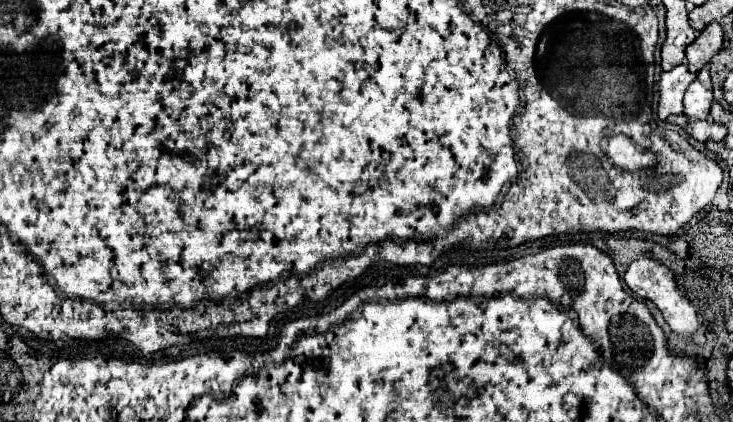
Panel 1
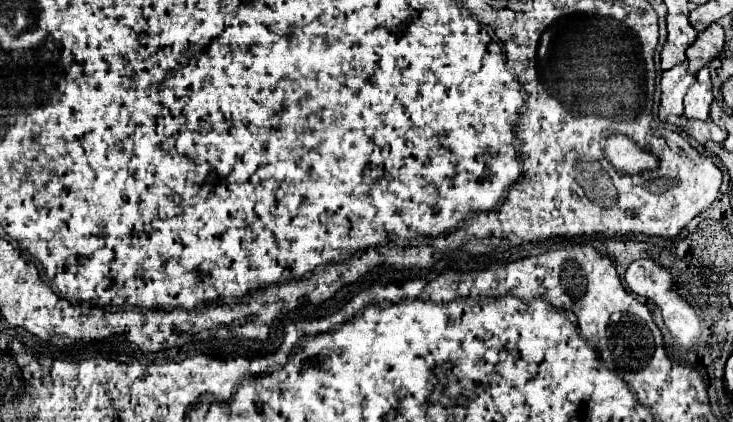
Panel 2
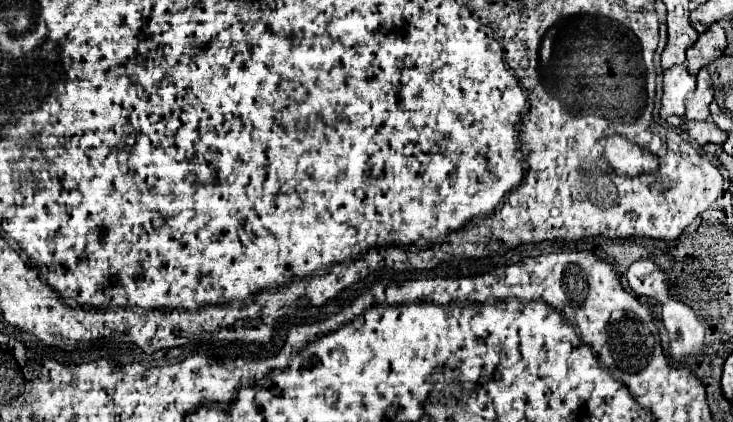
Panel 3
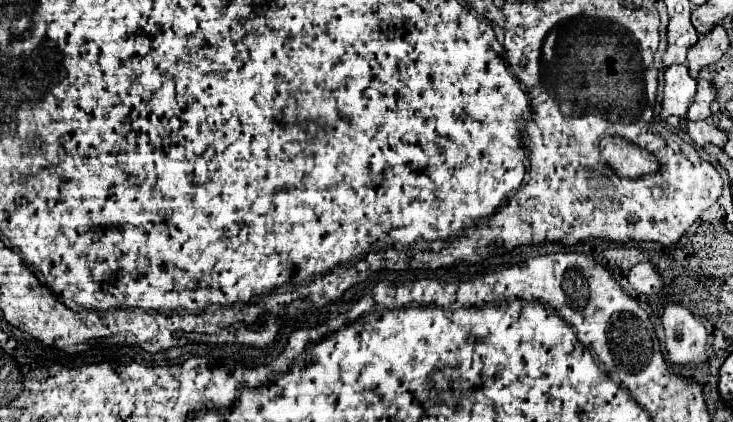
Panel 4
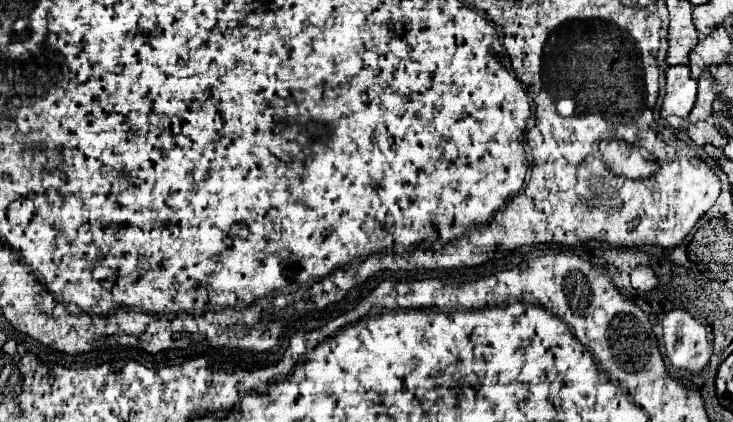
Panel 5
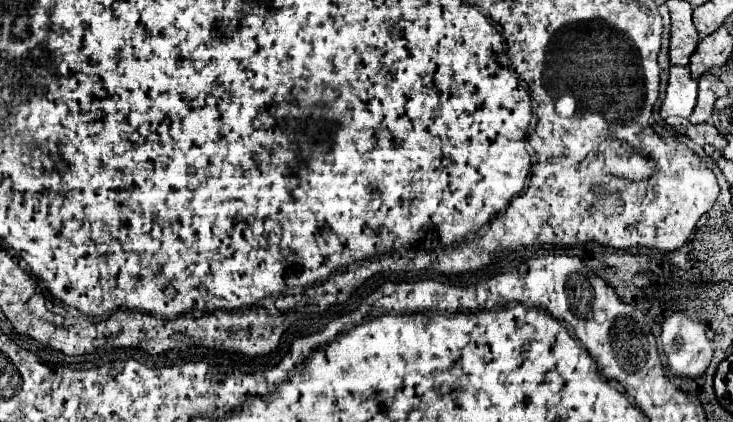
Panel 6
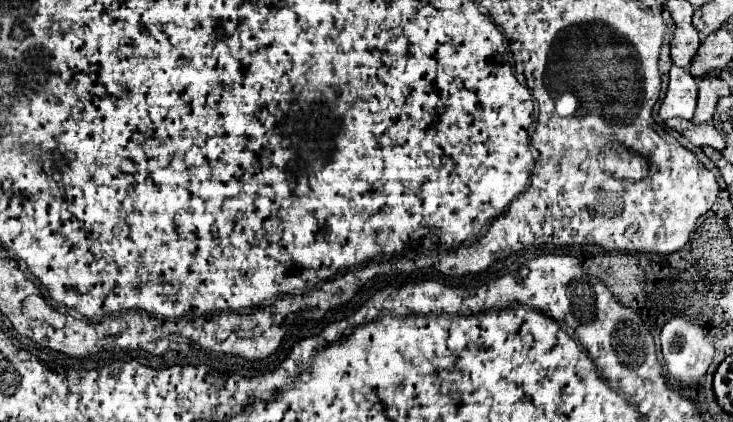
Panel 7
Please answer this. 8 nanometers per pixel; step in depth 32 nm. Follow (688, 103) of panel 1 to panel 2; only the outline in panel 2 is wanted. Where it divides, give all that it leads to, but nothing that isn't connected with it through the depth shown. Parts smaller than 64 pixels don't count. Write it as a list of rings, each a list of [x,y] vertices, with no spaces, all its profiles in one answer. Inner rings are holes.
[[[704,66],[696,74],[696,84],[688,90],[688,96],[684,98],[684,116],[696,118],[696,120],[706,120],[710,114],[710,104],[712,104],[712,82],[708,68]]]

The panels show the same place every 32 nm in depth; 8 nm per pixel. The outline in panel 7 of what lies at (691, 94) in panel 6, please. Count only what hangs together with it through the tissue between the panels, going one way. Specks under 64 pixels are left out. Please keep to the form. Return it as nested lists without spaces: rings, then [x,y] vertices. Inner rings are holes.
[[[672,66],[668,92],[660,106],[660,118],[668,120],[676,116],[676,118],[692,120],[696,110],[696,92],[698,92],[698,86],[692,74],[686,72],[686,68]]]

